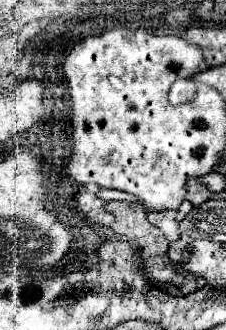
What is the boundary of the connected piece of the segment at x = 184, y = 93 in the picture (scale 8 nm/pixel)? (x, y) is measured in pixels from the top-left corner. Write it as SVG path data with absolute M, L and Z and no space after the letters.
M175 81L169 91L169 101L173 105L185 103L189 97L193 97L193 83L191 81Z

